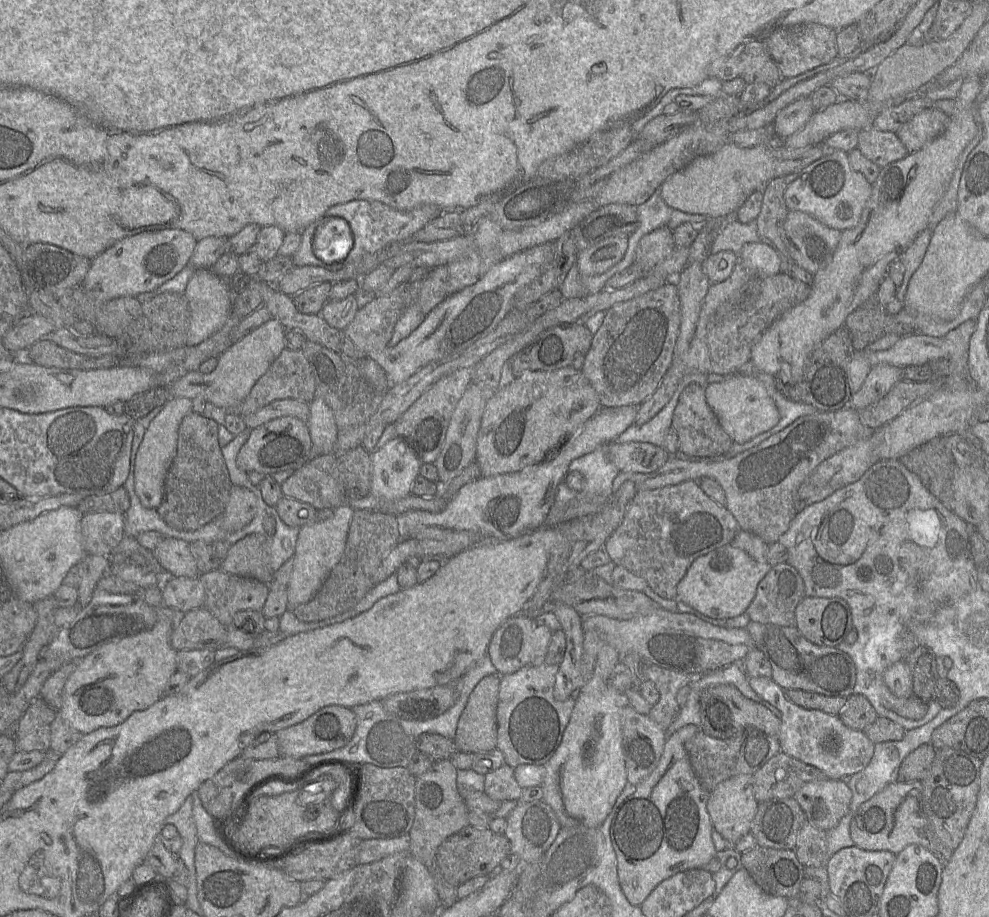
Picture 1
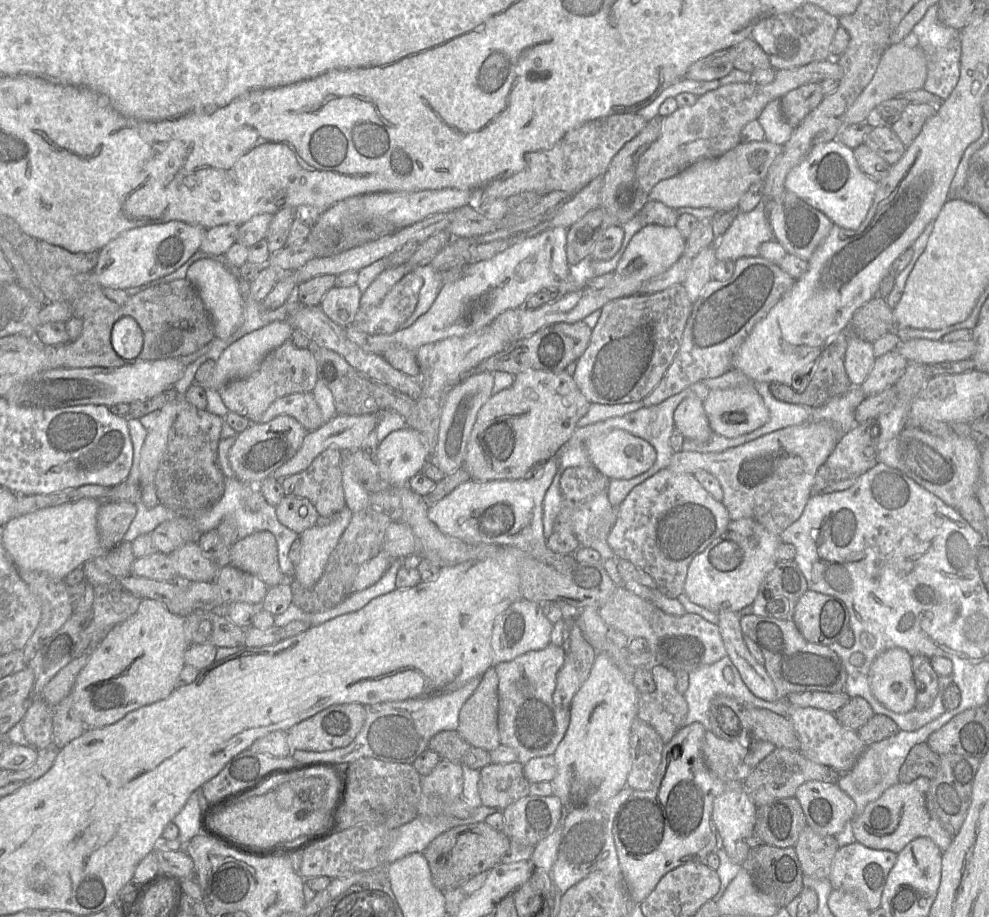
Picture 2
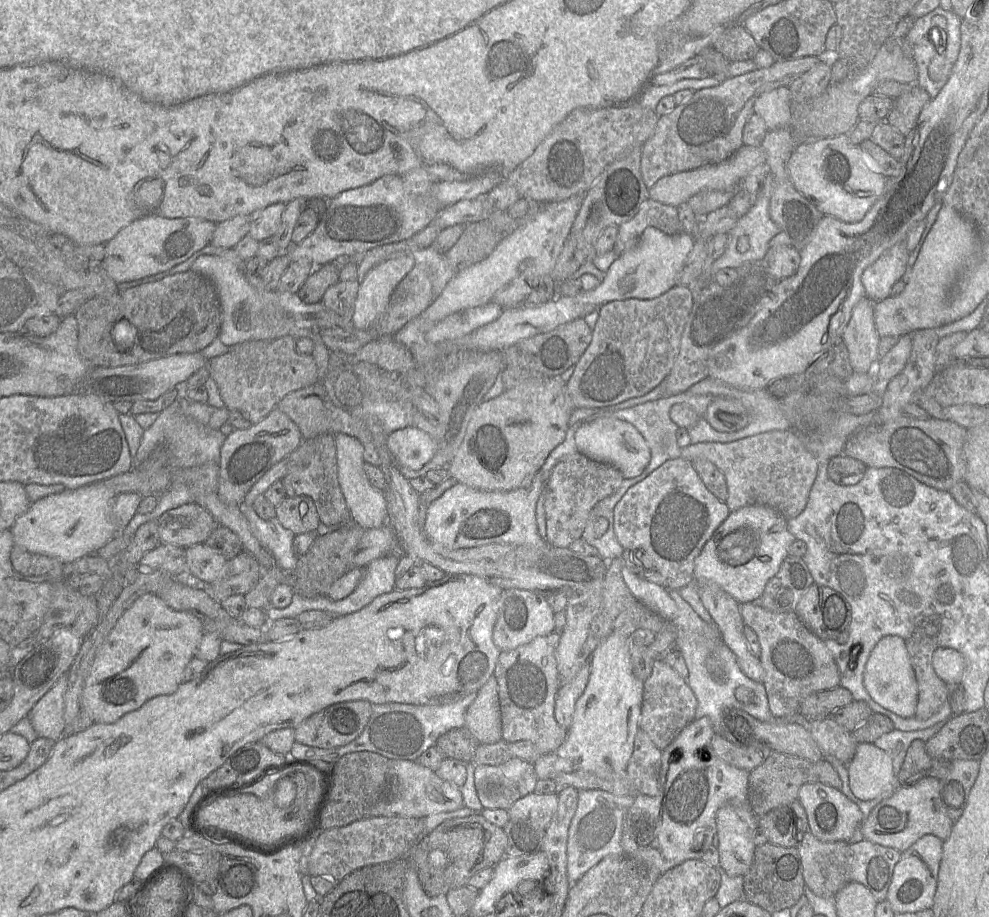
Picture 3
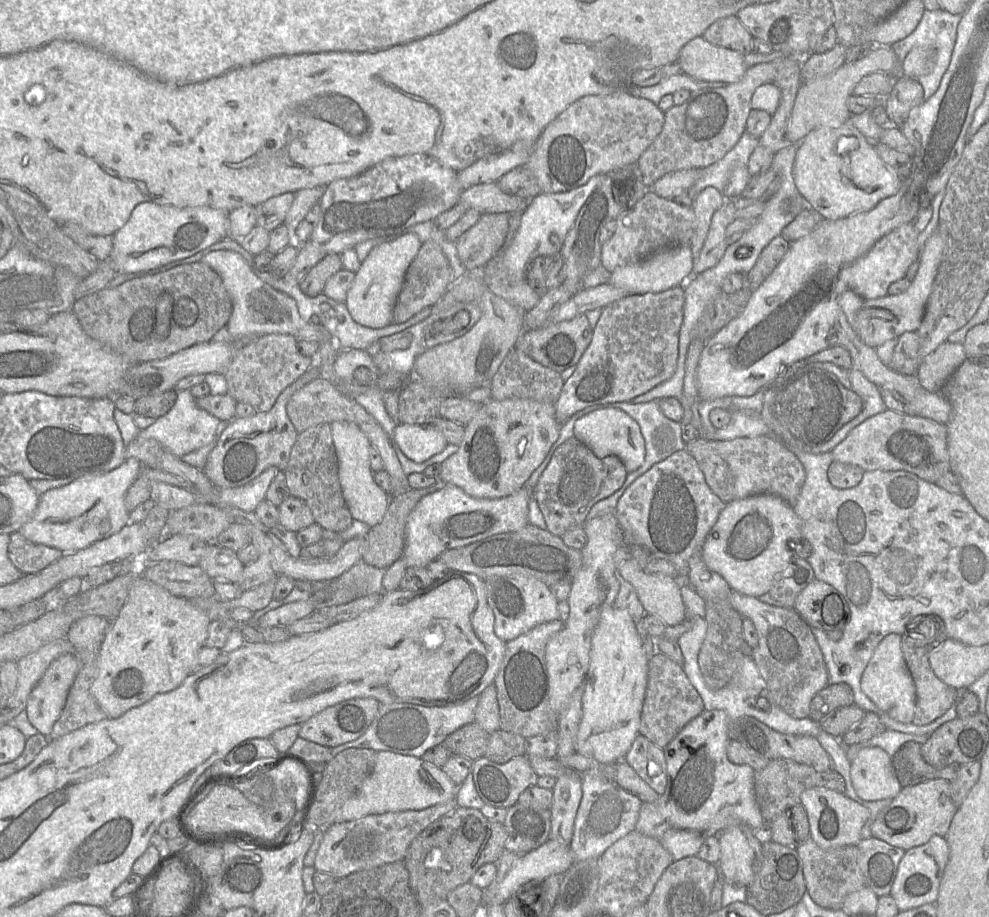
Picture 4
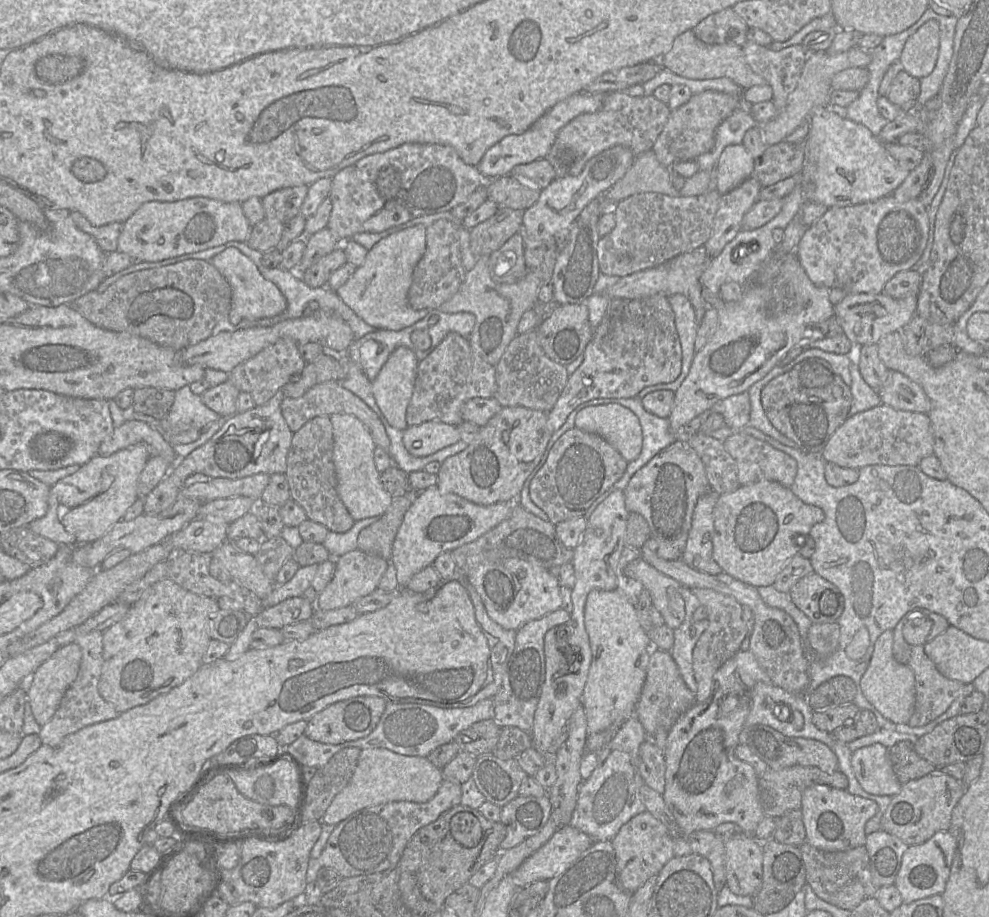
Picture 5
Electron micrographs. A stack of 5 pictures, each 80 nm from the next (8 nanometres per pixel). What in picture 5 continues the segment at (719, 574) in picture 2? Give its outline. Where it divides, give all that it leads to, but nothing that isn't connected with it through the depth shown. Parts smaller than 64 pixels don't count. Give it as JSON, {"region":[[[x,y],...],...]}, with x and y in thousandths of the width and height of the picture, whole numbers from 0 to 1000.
{"region":[[[770,523],[756,529],[748,529],[745,534],[740,538],[726,541],[725,547],[722,553],[722,581],[721,581],[721,610],[730,619],[730,623],[738,628],[760,638],[764,641],[770,639],[783,638],[787,627],[796,616],[796,614],[812,598],[812,590],[810,587],[816,587],[820,576],[833,567],[833,557],[823,551],[815,550],[809,545],[800,534],[800,532],[794,531],[791,528],[784,525]]]}

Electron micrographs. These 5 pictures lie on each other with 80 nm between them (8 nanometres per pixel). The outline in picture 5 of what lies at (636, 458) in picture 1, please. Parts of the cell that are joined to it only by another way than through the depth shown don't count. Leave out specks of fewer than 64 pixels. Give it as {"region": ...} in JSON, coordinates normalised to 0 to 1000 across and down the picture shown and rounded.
{"region":[[[624,441],[594,443],[587,446],[581,466],[610,477],[634,503],[642,502],[649,491],[649,467],[637,446]]]}

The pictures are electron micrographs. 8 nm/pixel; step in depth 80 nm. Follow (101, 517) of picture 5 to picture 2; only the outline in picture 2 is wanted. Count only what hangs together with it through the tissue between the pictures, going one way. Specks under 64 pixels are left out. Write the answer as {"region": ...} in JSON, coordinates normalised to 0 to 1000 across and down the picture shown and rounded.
{"region":[[[83,543],[14,563],[4,574],[2,591],[16,619],[41,623],[54,632],[64,634],[76,619],[102,604],[98,562],[103,547]]]}

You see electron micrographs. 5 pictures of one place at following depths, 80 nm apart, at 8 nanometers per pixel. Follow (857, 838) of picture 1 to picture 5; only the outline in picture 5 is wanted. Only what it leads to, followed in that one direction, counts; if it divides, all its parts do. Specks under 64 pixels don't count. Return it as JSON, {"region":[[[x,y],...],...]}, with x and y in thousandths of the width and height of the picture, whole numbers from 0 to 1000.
{"region":[[[948,839],[932,848],[921,851],[913,855],[910,863],[902,869],[897,883],[891,891],[891,905],[906,912],[918,923],[934,919],[947,907],[960,906],[963,884],[975,867],[976,859],[972,852]]]}

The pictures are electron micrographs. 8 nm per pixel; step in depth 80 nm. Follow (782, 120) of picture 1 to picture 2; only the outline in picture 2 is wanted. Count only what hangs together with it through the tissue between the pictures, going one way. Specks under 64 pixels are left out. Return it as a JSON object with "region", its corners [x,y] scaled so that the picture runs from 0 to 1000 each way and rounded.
{"region":[[[817,91],[798,99],[790,107],[794,130],[801,140],[806,138],[829,113],[832,106],[830,91]]]}

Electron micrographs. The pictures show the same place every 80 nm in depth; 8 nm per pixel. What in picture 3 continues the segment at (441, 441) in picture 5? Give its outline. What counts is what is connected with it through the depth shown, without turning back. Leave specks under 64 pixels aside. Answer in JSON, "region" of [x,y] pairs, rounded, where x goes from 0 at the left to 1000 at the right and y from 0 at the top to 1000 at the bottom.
{"region":[[[418,463],[395,471],[390,484],[401,507],[416,513],[427,510],[444,490],[444,481]]]}

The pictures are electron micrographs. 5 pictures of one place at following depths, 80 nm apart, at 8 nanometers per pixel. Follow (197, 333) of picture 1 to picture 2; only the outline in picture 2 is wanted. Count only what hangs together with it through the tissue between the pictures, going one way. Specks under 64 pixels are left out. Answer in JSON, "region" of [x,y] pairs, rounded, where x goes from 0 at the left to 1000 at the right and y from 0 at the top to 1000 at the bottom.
{"region":[[[220,280],[204,281],[196,286],[188,298],[188,304],[194,309],[205,328],[205,332],[212,344],[217,368],[232,370],[243,356],[245,348],[249,345],[249,351],[242,360],[241,365],[254,363],[277,350],[289,350],[304,334],[301,328],[300,313],[294,317],[286,333],[273,338],[260,329],[254,322],[253,308],[249,306],[239,296],[235,298],[235,290],[232,286]]]}

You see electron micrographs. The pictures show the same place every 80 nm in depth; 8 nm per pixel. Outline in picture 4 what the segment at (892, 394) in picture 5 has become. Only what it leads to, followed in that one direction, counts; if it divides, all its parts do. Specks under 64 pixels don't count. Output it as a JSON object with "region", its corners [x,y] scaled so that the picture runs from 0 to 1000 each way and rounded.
{"region":[[[908,408],[908,429],[925,453],[959,461],[963,449],[961,439],[951,430],[936,425],[926,409]]]}

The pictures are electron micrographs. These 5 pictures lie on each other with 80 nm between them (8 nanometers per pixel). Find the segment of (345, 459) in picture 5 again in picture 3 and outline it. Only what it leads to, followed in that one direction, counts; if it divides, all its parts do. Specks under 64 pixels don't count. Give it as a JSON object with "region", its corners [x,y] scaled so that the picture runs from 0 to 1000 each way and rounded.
{"region":[[[349,472],[338,473],[342,525],[354,556],[354,567],[369,577],[382,576],[391,571],[391,546],[388,535],[375,529],[368,514],[368,484],[361,478]]]}

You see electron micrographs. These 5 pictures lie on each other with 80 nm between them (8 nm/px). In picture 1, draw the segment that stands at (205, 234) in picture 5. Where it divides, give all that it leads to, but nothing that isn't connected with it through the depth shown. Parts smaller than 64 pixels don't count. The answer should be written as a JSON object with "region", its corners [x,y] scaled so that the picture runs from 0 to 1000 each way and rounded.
{"region":[[[179,249],[126,258],[93,284],[82,311],[92,324],[102,329],[155,318],[189,289],[199,264],[193,254]]]}

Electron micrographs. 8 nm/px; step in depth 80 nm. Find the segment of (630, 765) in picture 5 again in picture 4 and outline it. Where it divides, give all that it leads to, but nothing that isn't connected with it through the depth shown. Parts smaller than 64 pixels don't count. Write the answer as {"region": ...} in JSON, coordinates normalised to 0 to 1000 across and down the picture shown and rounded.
{"region":[[[602,833],[587,843],[589,866],[576,918],[582,939],[607,936],[621,918],[641,905],[650,876],[646,870],[625,858],[605,842],[608,834],[612,833]]]}

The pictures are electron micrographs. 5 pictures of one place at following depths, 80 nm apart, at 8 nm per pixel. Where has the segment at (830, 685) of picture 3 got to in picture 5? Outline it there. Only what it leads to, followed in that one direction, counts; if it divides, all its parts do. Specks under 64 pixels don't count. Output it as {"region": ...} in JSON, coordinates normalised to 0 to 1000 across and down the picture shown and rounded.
{"region":[[[648,600],[647,606],[667,624],[685,632],[692,640],[719,642],[742,651],[751,662],[758,662],[762,668],[763,683],[757,695],[757,709],[779,738],[781,746],[801,756],[811,757],[814,755],[818,746],[817,708],[814,708],[806,680],[798,670],[787,663],[777,661],[764,640],[733,624],[719,627],[699,619],[690,609],[673,611],[664,606],[660,601],[651,603]]]}

